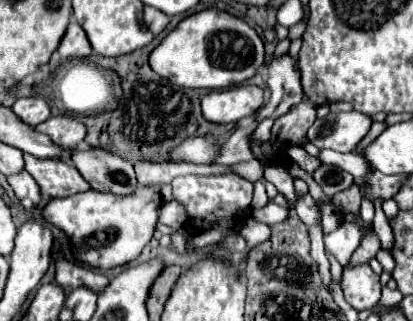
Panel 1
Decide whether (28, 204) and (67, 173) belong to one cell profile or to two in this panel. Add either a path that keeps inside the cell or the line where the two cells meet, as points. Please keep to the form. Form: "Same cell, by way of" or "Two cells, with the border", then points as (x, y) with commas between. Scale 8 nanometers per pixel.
Two cells, with the border (25, 170), (34, 178), (34, 181), (36, 181), (36, 183), (39, 185), (41, 196)

